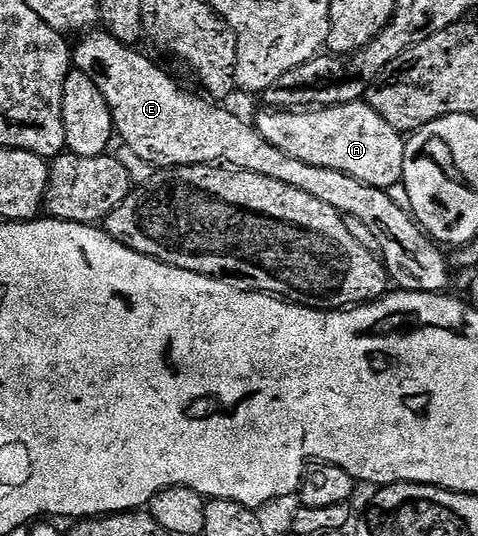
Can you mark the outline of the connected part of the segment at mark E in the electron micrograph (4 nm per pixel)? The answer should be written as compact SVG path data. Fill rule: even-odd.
M91 29L85 32L85 34L83 34L79 39L82 40L80 40L78 44L75 42L72 47L73 66L77 68L77 70L83 71L83 73L88 77L92 77L92 81L96 85L96 89L100 89L100 93L104 93L104 101L108 101L108 109L114 118L114 129L117 138L127 147L131 148L137 156L142 157L144 161L154 164L155 168L158 169L165 169L168 167L201 167L203 165L218 165L223 163L239 171L251 171L252 173L260 173L260 177L272 177L276 181L284 181L284 185L292 185L292 189L300 189L304 193L312 193L312 197L316 197L316 201L324 201L324 205L332 205L332 209L339 211L343 217L352 217L362 221L366 228L369 228L371 233L376 236L376 241L380 244L380 249L382 250L380 258L382 262L386 264L386 270L395 288L403 291L432 291L435 293L442 293L451 286L451 264L448 262L448 259L448 264L446 264L446 259L442 256L443 248L439 246L439 244L435 243L434 240L418 226L417 219L414 218L413 214L411 214L411 212L407 210L401 202L398 204L397 201L390 196L393 194L391 194L389 190L381 187L373 187L364 181L356 181L356 177L348 177L348 173L340 173L336 169L320 169L320 165L308 165L308 161L296 161L296 157L288 157L288 153L284 153L284 149L276 149L276 145L268 145L268 141L264 141L264 137L260 137L257 126L250 124L249 127L249 125L246 124L240 116L233 115L230 111L225 111L225 109L222 108L225 106L215 105L209 98L201 97L202 99L197 99L196 96L189 95L186 91L181 91L181 89L178 88L177 81L174 80L168 72L161 71L161 69L158 68L148 56L141 55L140 52L134 51L138 49L135 49L131 46L131 44L121 43L119 39L112 37L110 32L105 29Z

